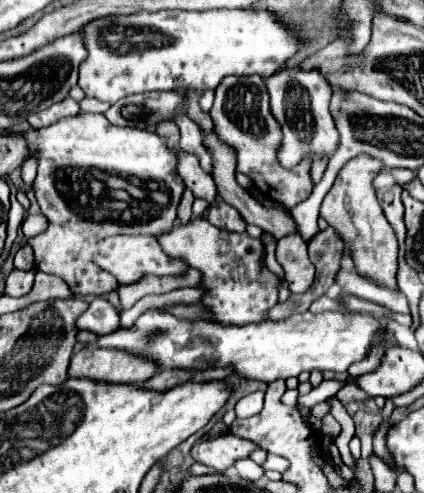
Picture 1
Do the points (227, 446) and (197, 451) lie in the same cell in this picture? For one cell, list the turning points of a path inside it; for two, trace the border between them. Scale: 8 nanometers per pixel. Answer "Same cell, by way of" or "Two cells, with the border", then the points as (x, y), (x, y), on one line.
Same cell, by way of (207, 455)

